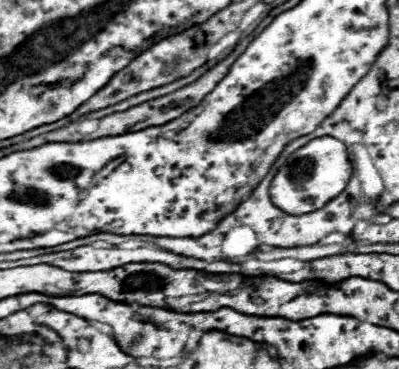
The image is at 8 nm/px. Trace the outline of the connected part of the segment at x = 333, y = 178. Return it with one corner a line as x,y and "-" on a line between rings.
330,136
316,138
296,150
288,162
278,170
270,186
272,202
286,214
306,214
322,208
326,202
336,198
352,176
352,164
346,146

